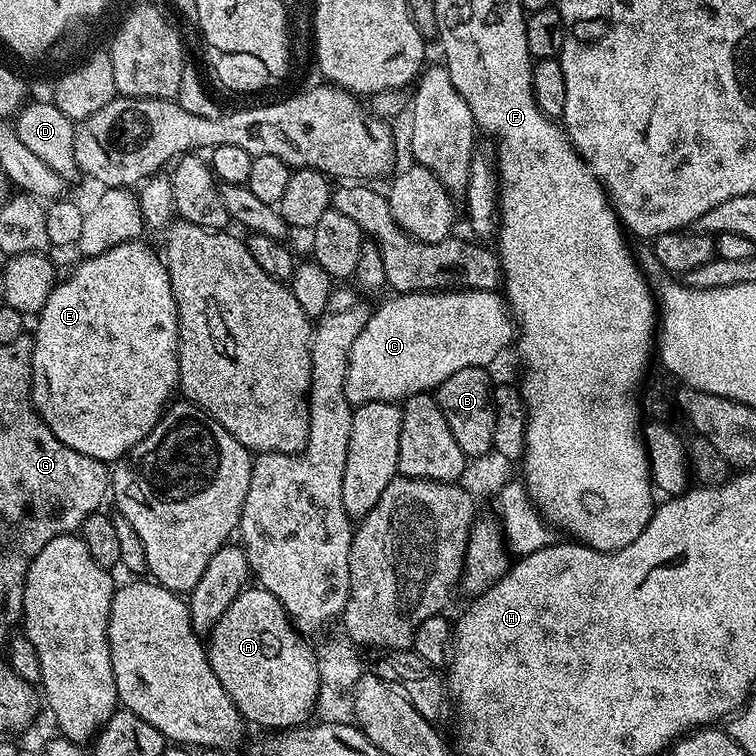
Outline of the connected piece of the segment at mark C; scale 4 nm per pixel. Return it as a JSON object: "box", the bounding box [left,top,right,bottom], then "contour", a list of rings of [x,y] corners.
{"box":[344,288,518,406],"contour":[[[454,288],[438,292],[401,292],[389,295],[389,297],[389,300],[377,312],[375,309],[369,315],[362,334],[358,334],[358,338],[354,338],[354,346],[350,350],[344,393],[349,404],[353,406],[378,402],[379,400],[403,402],[409,396],[416,396],[419,392],[431,393],[433,390],[439,388],[442,382],[446,382],[446,378],[450,378],[450,374],[458,374],[458,370],[466,370],[467,368],[487,369],[489,367],[488,364],[494,363],[499,358],[500,352],[513,347],[514,337],[517,335],[518,329],[513,321],[511,312],[508,311],[507,303],[495,291],[487,292],[486,290],[478,290],[477,288]]]}

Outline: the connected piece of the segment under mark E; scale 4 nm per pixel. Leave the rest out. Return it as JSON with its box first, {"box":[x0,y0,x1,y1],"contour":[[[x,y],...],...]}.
{"box":[32,239,180,462],"contour":[[[143,239],[122,242],[122,246],[114,246],[97,256],[81,259],[79,261],[81,264],[53,288],[50,298],[46,298],[46,306],[35,317],[32,401],[36,403],[36,410],[46,422],[46,426],[50,426],[50,430],[61,442],[95,460],[115,462],[138,442],[145,440],[153,426],[164,415],[166,405],[173,399],[172,391],[174,393],[177,391],[180,382],[180,327],[176,317],[176,299],[172,293],[168,265],[162,259],[161,253],[159,256],[150,245],[144,243]]]}

